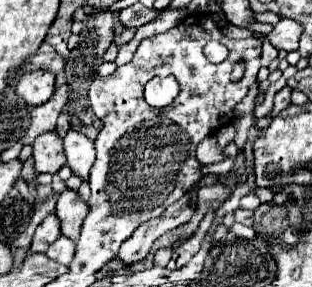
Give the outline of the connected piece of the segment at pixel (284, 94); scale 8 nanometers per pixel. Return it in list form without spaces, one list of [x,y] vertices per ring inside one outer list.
[[[284,87],[284,89],[280,89],[280,91],[276,93],[276,97],[274,97],[274,109],[272,109],[270,115],[276,115],[278,111],[286,109],[286,107],[292,103],[292,101],[290,101],[290,93],[292,93],[290,87]]]

